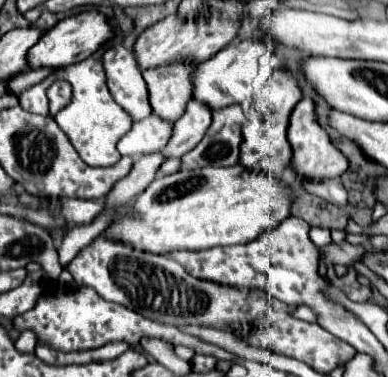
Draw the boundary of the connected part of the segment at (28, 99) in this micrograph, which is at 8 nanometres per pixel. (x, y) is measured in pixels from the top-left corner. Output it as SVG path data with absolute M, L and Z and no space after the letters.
M86 58L84 62L76 62L76 64L70 64L66 68L60 68L56 72L52 72L48 78L44 78L36 86L24 90L18 96L20 106L28 112L46 116L48 114L46 90L54 80L68 80L72 84L72 100L66 108L62 108L54 116L56 124L64 130L64 134L70 138L72 146L76 148L76 152L80 154L80 158L86 164L90 164L90 166L112 166L120 158L120 154L116 150L116 142L132 128L132 116L126 110L122 110L120 104L116 104L114 98L110 96L100 60Z

